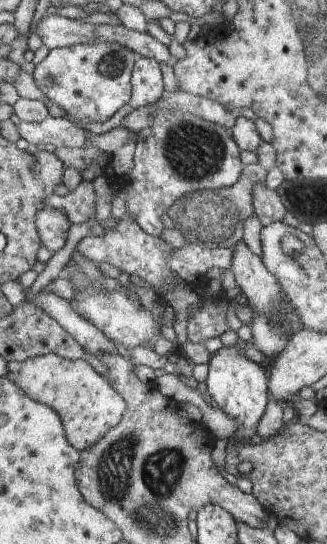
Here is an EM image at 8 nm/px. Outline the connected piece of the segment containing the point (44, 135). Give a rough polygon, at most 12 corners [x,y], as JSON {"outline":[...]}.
{"outline":[[66,117],[16,124],[28,144],[81,148],[88,132]]}

